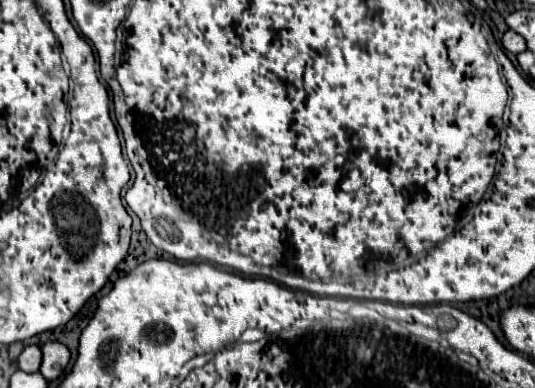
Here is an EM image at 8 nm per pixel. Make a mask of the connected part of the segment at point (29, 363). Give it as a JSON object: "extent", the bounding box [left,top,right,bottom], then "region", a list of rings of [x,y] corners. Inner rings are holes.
{"extent":[17,346,41,372],"region":[[[27,346],[27,348],[23,348],[23,352],[17,358],[17,364],[19,364],[19,370],[23,370],[23,372],[37,372],[39,366],[41,366],[39,346]]]}

